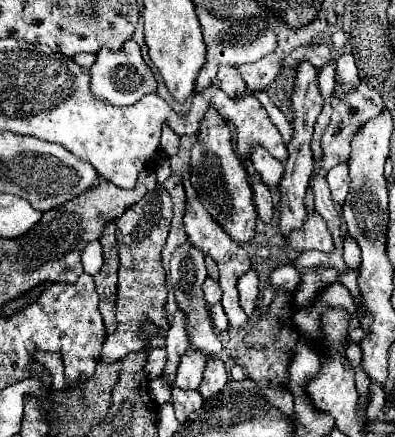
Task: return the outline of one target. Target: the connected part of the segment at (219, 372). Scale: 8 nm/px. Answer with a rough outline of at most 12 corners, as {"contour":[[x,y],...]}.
{"contour":[[207,358],[199,386],[203,398],[217,394],[227,384],[221,358]]}

